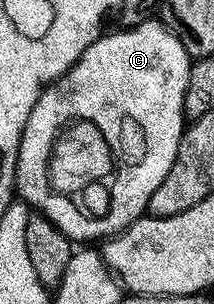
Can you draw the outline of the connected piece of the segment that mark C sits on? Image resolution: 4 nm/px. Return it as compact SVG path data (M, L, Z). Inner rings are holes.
M149 21L140 23L136 27L119 30L113 35L105 34L98 45L87 47L80 60L61 79L56 80L55 83L49 83L44 88L40 100L32 107L20 138L16 162L16 191L19 198L27 203L33 212L45 215L54 225L58 225L58 229L62 229L65 237L73 241L79 241L79 239L103 241L120 231L125 231L135 219L141 218L147 212L148 201L154 189L162 185L163 178L174 163L186 126L184 103L190 56L186 53L182 41L178 41L178 37L174 37L174 33L160 21ZM76 115L85 115L85 118L94 119L100 125L106 125L106 135L114 145L115 156L124 159L128 169L134 169L134 185L120 185L114 207L108 213L108 217L102 221L82 221L70 205L66 205L62 199L54 199L46 187L44 171L46 171L50 139L56 131L56 125L58 125L58 131L62 133L67 129L65 121L75 118Z

